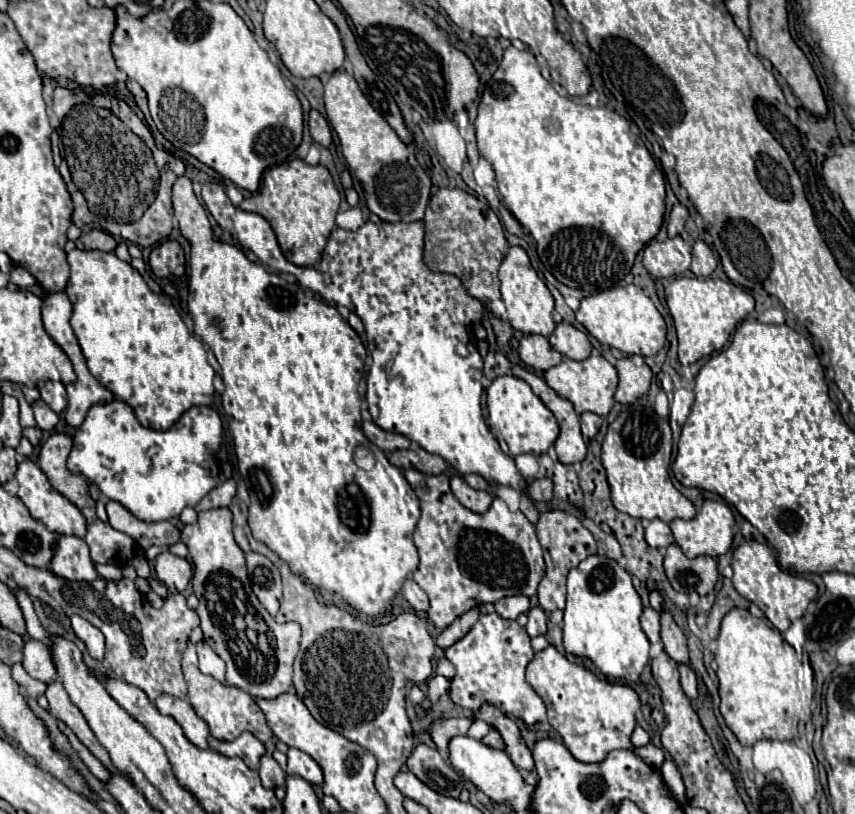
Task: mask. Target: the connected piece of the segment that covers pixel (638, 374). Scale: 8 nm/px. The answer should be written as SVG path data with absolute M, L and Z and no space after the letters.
M629 357L619 359L617 361L617 373L619 373L619 385L615 391L615 401L629 405L635 403L641 395L645 395L649 391L649 383L651 383L651 369L647 365L633 365L633 361Z

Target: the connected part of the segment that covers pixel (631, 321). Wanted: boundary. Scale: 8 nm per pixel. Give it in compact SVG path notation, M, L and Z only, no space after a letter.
M625 285L607 289L597 295L589 295L581 299L581 307L577 309L577 321L601 343L615 347L627 355L655 355L665 343L665 321L661 313L655 309L653 301L643 293L641 287Z

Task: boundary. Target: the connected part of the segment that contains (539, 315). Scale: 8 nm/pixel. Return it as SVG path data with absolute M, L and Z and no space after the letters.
M509 247L499 267L499 281L501 281L501 299L509 313L509 323L513 329L521 333L537 333L549 337L555 329L551 311L553 311L553 297L545 283L539 279L537 271L531 267L531 261L523 247Z

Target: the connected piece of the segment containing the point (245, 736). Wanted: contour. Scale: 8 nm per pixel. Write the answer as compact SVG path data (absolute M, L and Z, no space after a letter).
M241 733L235 741L209 737L209 747L225 757L241 757L249 769L259 769L259 759L265 755L265 745L253 733Z

